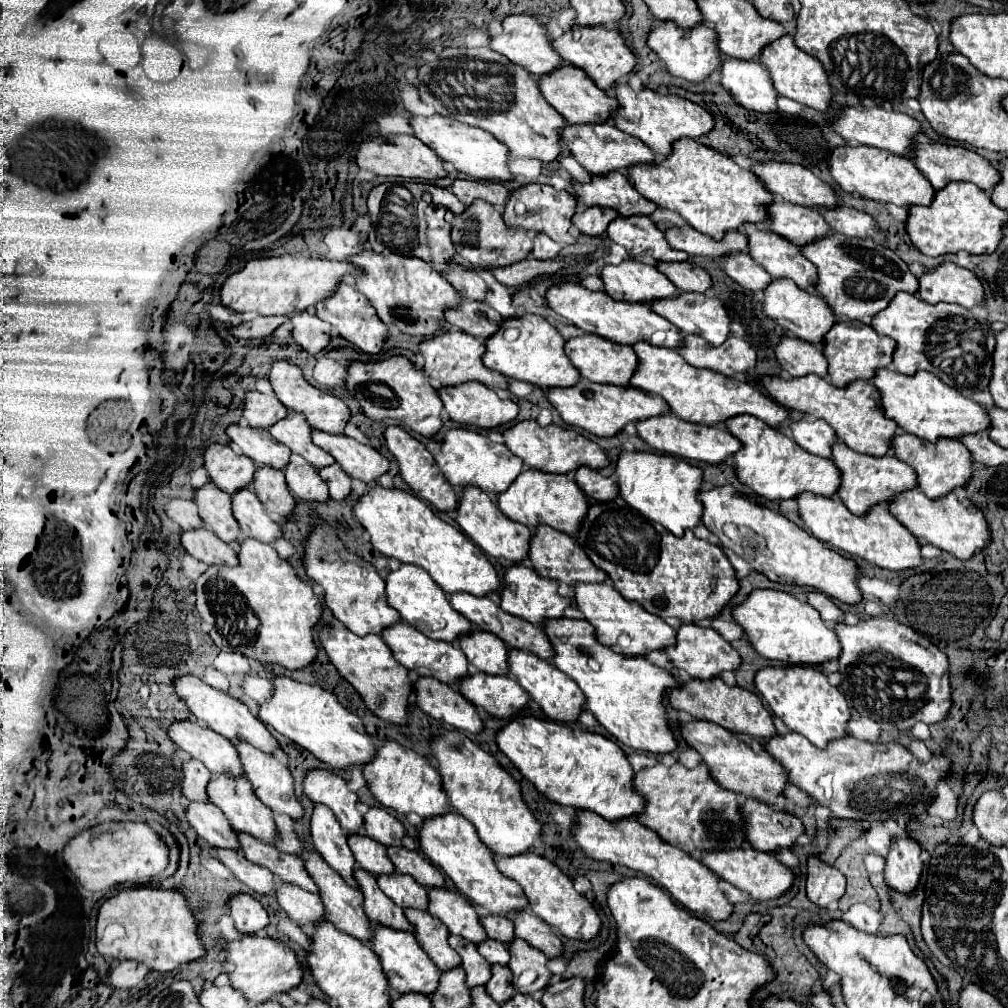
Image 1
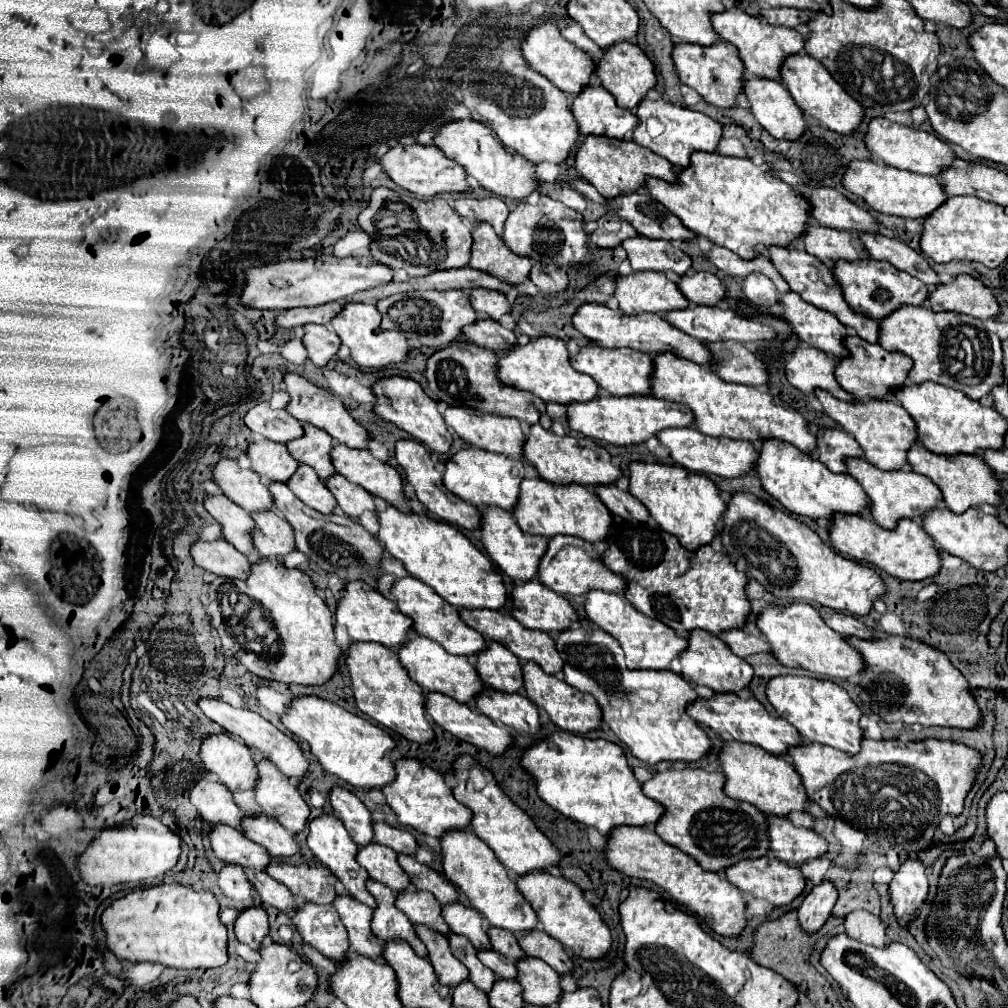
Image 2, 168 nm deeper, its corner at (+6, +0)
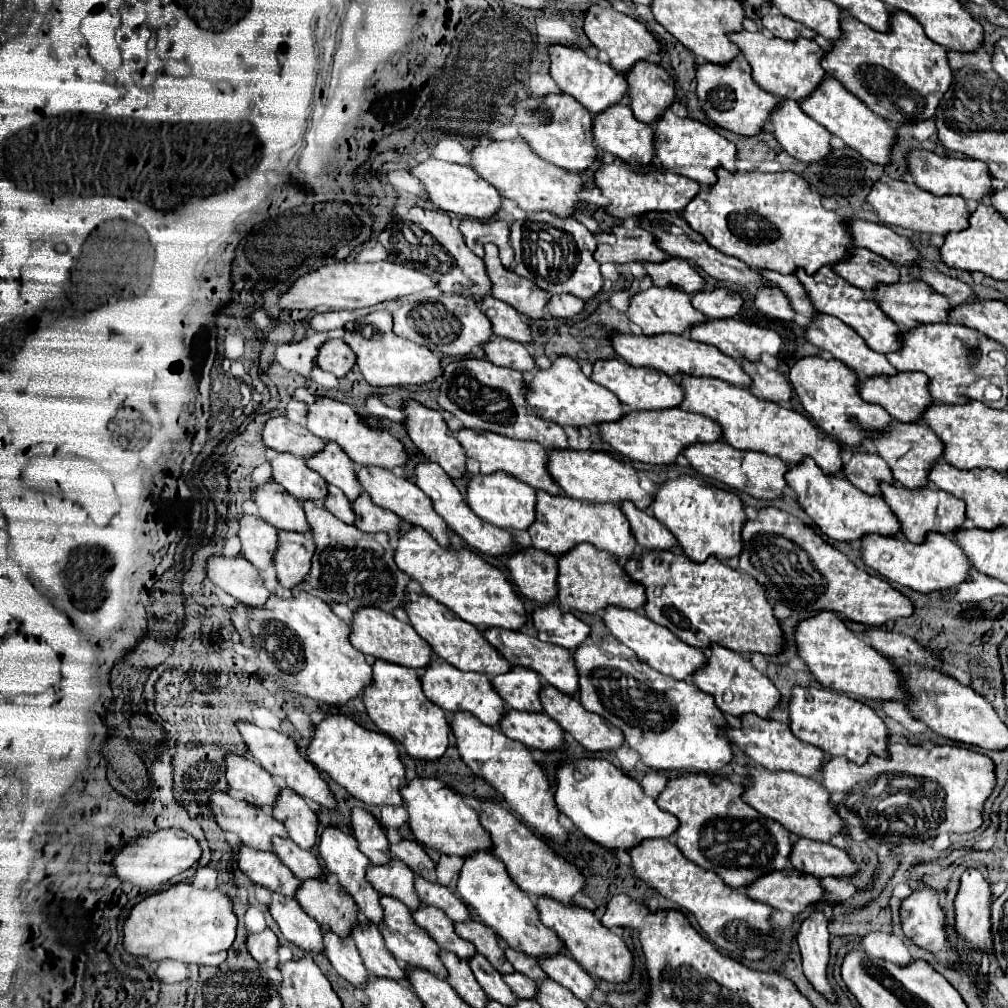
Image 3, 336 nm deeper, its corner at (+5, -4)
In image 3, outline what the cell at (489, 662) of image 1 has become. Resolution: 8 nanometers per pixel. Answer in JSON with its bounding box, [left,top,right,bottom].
[491,665,541,711]

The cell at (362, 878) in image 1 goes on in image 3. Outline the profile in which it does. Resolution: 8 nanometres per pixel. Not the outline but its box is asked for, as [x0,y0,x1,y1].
[377,895,447,977]

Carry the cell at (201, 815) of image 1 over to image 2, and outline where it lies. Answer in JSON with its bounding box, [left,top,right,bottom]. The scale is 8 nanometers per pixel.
[210,825,272,871]

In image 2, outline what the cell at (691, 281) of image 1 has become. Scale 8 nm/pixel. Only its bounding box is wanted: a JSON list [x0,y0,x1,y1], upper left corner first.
[678,273,726,305]

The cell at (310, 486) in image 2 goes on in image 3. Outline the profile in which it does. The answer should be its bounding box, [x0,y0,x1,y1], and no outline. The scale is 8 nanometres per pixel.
[325,485,355,523]

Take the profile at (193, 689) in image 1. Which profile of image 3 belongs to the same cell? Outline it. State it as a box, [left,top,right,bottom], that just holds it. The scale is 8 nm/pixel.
[235,721,337,809]

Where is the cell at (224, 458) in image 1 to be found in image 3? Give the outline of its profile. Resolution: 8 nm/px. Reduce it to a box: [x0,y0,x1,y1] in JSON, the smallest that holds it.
[253,483,309,533]

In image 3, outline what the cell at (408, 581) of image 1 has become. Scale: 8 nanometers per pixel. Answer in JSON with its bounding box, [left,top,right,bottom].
[403,595,511,675]

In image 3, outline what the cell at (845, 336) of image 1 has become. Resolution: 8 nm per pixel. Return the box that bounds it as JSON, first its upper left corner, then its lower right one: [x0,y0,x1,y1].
[859,373,933,421]

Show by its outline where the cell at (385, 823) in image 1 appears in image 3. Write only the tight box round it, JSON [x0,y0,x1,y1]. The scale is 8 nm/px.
[391,839,435,881]

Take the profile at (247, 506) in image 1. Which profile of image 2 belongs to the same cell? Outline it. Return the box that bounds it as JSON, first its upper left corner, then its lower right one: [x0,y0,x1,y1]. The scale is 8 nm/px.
[252,511,296,559]

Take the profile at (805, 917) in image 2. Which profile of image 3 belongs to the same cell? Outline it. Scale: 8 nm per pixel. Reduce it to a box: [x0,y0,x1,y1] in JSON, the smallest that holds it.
[797,909,835,999]

